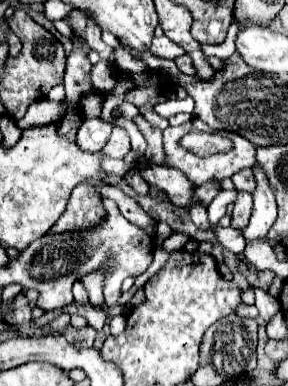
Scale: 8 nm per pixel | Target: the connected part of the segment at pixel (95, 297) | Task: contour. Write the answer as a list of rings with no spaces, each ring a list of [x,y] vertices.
[[[108,262],[102,270],[92,272],[92,274],[88,274],[88,276],[82,278],[82,284],[84,284],[86,290],[88,290],[88,296],[90,296],[90,304],[92,304],[92,306],[104,306],[102,286],[104,286],[104,280],[106,280],[108,270],[112,270],[110,266],[112,266],[112,262]]]

